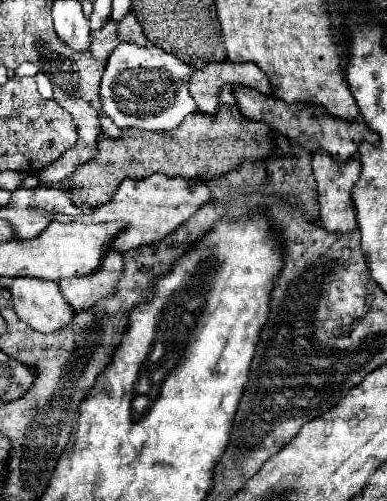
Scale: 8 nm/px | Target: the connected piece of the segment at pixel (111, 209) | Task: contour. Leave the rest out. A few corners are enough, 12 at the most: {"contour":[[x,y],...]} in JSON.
{"contour":[[125,179],[99,221],[129,249],[163,241],[213,197],[201,179]]}

